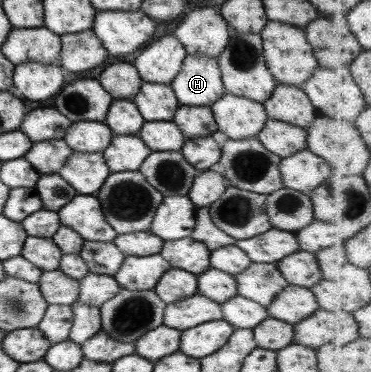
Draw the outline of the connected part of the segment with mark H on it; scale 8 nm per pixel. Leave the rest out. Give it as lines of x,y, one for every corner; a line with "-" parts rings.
185,55
181,69
169,84
179,105
212,106
224,93
221,72
215,58

